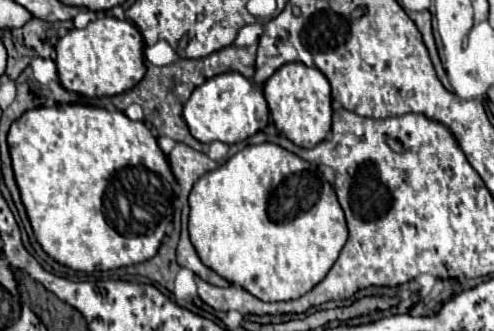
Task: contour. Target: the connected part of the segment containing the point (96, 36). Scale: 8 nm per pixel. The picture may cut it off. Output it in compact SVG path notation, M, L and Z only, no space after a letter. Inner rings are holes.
M98 17L84 29L72 29L56 43L56 69L60 85L68 91L86 97L118 95L132 89L142 75L144 67L144 43L134 23L116 17Z

